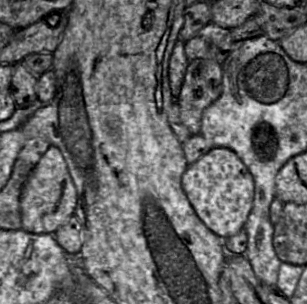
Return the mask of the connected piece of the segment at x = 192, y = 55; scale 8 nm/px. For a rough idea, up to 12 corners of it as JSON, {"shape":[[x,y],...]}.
{"shape":[[210,22],[184,43],[189,62],[222,65],[230,30]]}

